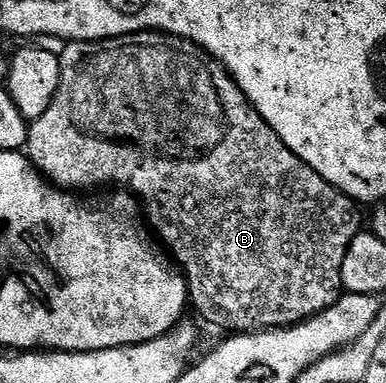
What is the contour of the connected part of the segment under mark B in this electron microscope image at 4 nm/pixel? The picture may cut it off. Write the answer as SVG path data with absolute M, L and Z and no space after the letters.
M141 31L138 35L124 35L118 39L100 39L94 43L75 43L69 41L66 42L63 53L60 56L61 84L55 93L55 101L51 101L51 109L47 109L47 113L43 113L43 117L34 119L29 123L29 142L27 144L27 158L29 162L32 163L50 183L62 189L72 189L74 192L82 193L81 191L87 190L88 187L105 187L108 183L118 183L118 185L121 186L118 188L128 189L134 196L139 197L140 202L143 204L144 214L147 216L148 226L156 232L160 242L168 248L172 258L175 260L176 266L180 268L184 274L185 282L189 285L189 301L192 310L197 310L207 322L214 323L217 327L222 327L222 329L225 330L225 333L260 332L270 331L273 328L295 326L297 323L302 323L306 319L312 318L313 315L317 315L321 311L327 310L327 308L341 298L343 294L343 288L341 286L343 257L347 257L347 249L351 245L351 241L355 241L355 237L362 230L361 219L357 216L358 204L350 195L343 194L338 187L333 187L327 181L323 181L323 177L319 177L319 173L315 173L315 169L311 169L311 165L307 165L295 153L291 153L291 149L287 149L287 145L283 145L283 141L275 133L275 129L271 129L271 125L267 125L265 118L254 109L249 98L243 93L243 89L233 80L233 76L225 70L225 66L222 65L218 59L208 55L203 48L196 47L189 39L180 39L177 35L166 35L160 31Z

